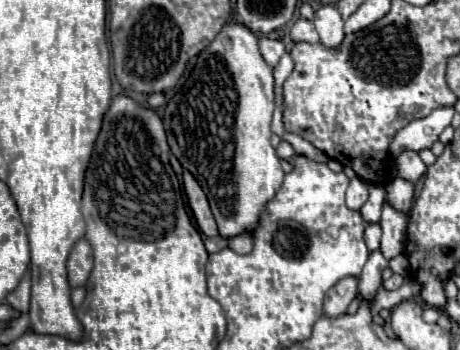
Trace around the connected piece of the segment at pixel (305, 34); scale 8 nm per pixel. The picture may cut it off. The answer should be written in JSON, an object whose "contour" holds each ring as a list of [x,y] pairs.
{"contour":[[[298,19],[292,29],[290,29],[290,37],[294,43],[298,41],[308,41],[308,43],[318,43],[318,33],[314,29],[314,23],[308,19]]]}

